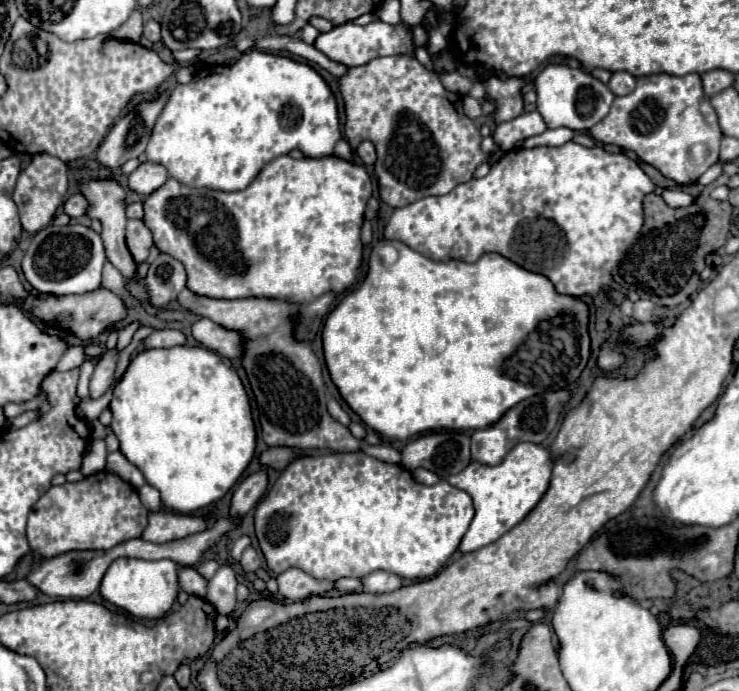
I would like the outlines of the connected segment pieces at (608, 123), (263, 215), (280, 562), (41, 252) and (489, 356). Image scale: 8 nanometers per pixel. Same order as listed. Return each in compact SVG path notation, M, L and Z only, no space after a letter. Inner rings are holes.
M667 73L639 77L635 91L625 97L615 97L609 115L591 127L589 135L595 141L635 151L639 159L659 169L677 185L695 183L719 161L719 141L723 137L717 113L703 93L697 73L683 77Z
M281 155L277 159L273 159L271 163L267 163L259 175L253 179L253 183L247 189L241 191L233 191L233 193L223 193L223 191L211 191L211 189L191 189L181 185L175 179L167 179L167 183L163 187L159 187L159 191L153 191L147 199L145 199L145 225L151 229L155 245L159 247L159 251L179 259L185 265L187 271L187 287L203 297L213 297L213 299L245 299L245 297L267 297L267 299L281 299L287 303L295 303L295 305L307 305L311 301L315 301L317 297L333 291L333 293L343 293L345 289L349 289L357 277L357 269L361 265L361 257L363 257L363 243L361 243L361 225L363 225L363 213L367 207L367 201L373 193L371 187L371 177L365 171L363 165L339 159L335 155L329 157L319 157L319 159L311 159L311 157L303 157L303 159L291 159L289 155Z
M325 453L325 455L305 455L305 457L299 457L299 459L295 459L293 463L287 465L287 469L279 475L275 485L269 489L267 497L255 509L255 533L257 533L257 539L259 539L259 547L261 547L263 555L265 555L267 567L275 575L279 575L279 573L283 573L283 571L287 571L291 567L297 567L297 569L309 573L315 579L337 581L341 577L363 577L367 573L383 569L383 571L395 573L395 575L399 575L403 579L429 579L457 551L457 547L459 547L459 543L461 543L461 539L463 539L473 515L475 515L475 509L473 509L471 497L463 489L457 489L457 487L449 485L447 481L439 481L439 483L427 487L427 485L417 483L411 477L411 473L405 467L401 467L401 465L391 465L391 463L379 461L375 457L369 457L365 453Z
M47 225L41 229L29 249L25 251L21 269L33 289L51 295L73 295L89 293L101 285L101 269L105 263L105 249L99 233L85 225Z
M389 241L395 249L399 249L399 257L395 263L385 265L379 257L381 245L377 245L371 253L369 259L369 273L365 281L361 283L359 289L351 291L329 315L323 327L323 351L325 351L325 363L331 373L333 383L337 385L341 397L347 401L347 405L363 419L365 425L381 433L383 437L393 437L399 441L407 441L413 435L419 435L423 431L433 431L433 429L459 429L459 431L469 431L469 429L483 429L491 427L503 411L509 411L515 407L515 403L539 395L543 391L561 391L571 387L587 367L587 361L591 357L591 337L589 337L589 307L585 301L579 297L571 295L561 295L555 291L553 283L539 273L525 271L523 267L511 263L499 253L487 253L475 263L465 263L465 261L433 261L427 259L425 255L413 251L405 243L399 241Z

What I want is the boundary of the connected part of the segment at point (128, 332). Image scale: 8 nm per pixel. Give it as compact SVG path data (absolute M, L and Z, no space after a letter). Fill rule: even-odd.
M131 323L131 325L127 325L127 327L119 333L119 339L117 339L117 349L119 349L119 351L123 351L123 349L131 343L131 337L133 337L133 333L137 331L137 327L139 327L137 323Z

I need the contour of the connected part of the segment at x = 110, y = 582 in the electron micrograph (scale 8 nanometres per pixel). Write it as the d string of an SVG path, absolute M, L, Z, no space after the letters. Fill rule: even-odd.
M119 557L115 559L101 583L101 595L109 603L113 603L119 609L129 611L131 615L139 619L157 619L169 613L173 607L179 583L177 583L177 571L179 567L171 559L159 559L159 561L145 561L145 559L131 559L131 557Z

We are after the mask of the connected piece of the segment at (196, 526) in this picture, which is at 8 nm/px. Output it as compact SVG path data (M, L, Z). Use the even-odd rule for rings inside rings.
M159 511L159 513L149 513L149 525L143 531L143 541L169 543L193 533L201 533L205 529L207 529L207 523L203 517L181 515L173 511Z

